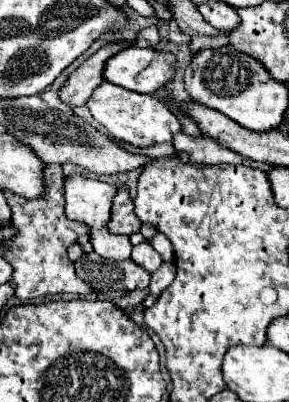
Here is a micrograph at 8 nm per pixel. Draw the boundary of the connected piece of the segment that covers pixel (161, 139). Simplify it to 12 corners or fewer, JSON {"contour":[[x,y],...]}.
{"contour":[[103,81],[85,105],[133,147],[181,131],[155,95]]}

